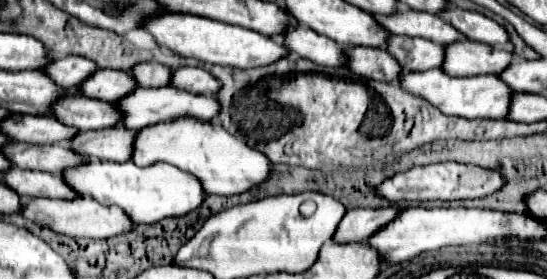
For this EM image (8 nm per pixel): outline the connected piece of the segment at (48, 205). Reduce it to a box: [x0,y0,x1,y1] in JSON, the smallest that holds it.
[21,198,133,238]

